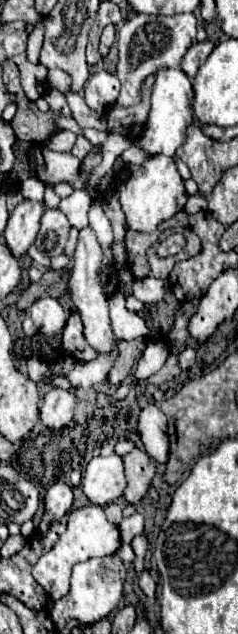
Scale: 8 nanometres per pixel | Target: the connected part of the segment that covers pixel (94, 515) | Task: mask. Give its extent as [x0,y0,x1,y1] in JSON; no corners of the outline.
[33,505,121,599]

